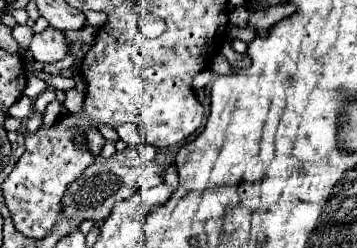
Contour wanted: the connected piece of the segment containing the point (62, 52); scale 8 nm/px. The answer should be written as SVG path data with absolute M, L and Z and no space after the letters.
M46 28L44 32L34 34L34 38L28 46L28 52L40 64L54 64L66 56L68 48L70 48L70 44L64 40L64 32Z

